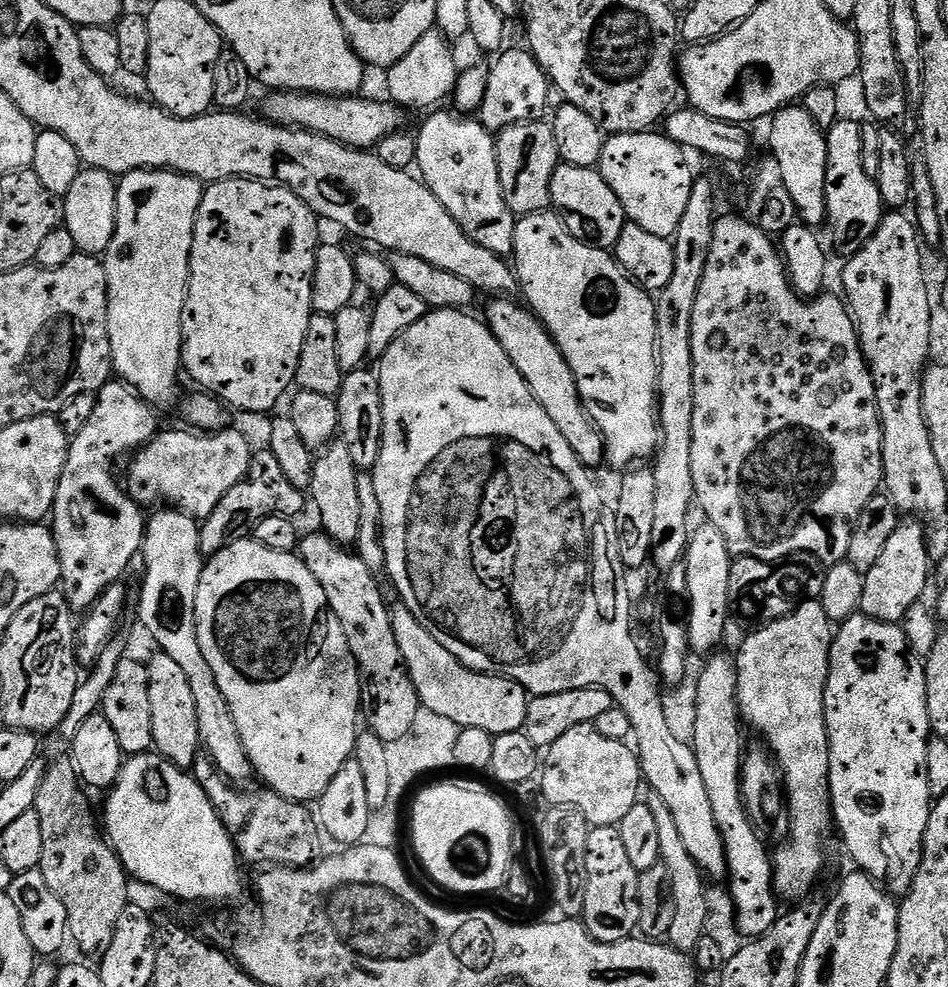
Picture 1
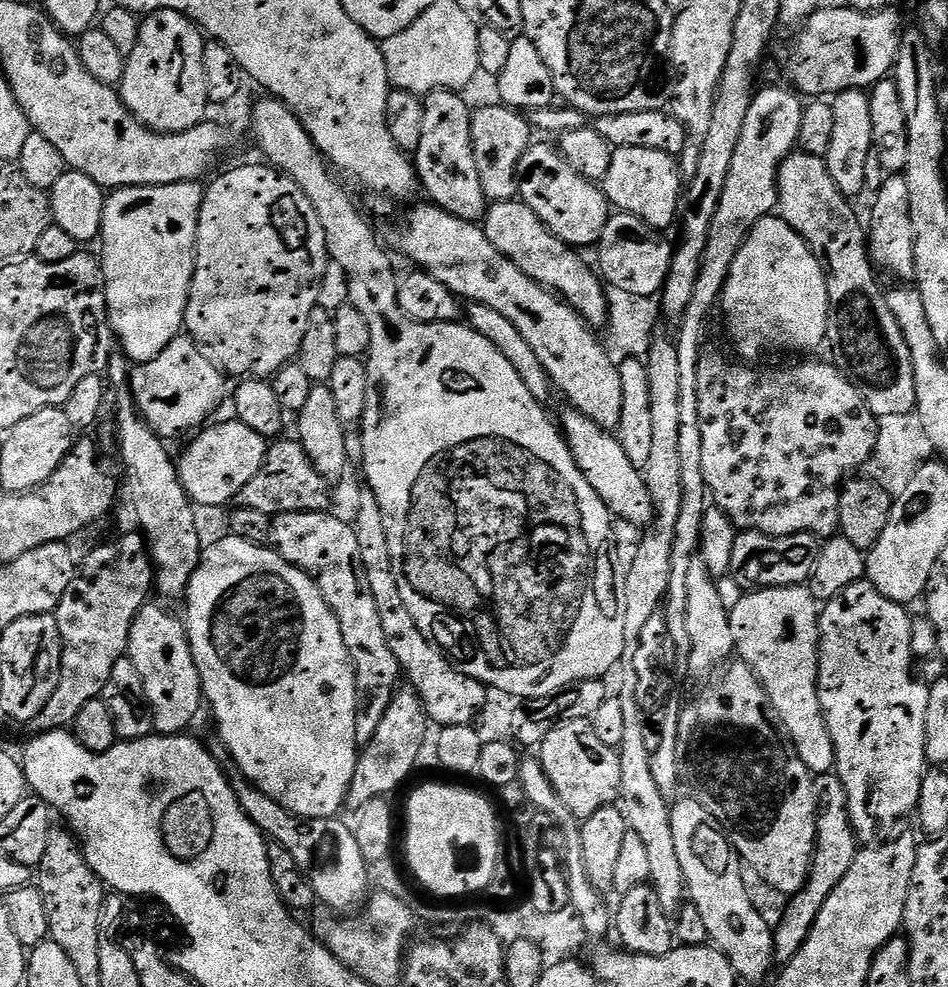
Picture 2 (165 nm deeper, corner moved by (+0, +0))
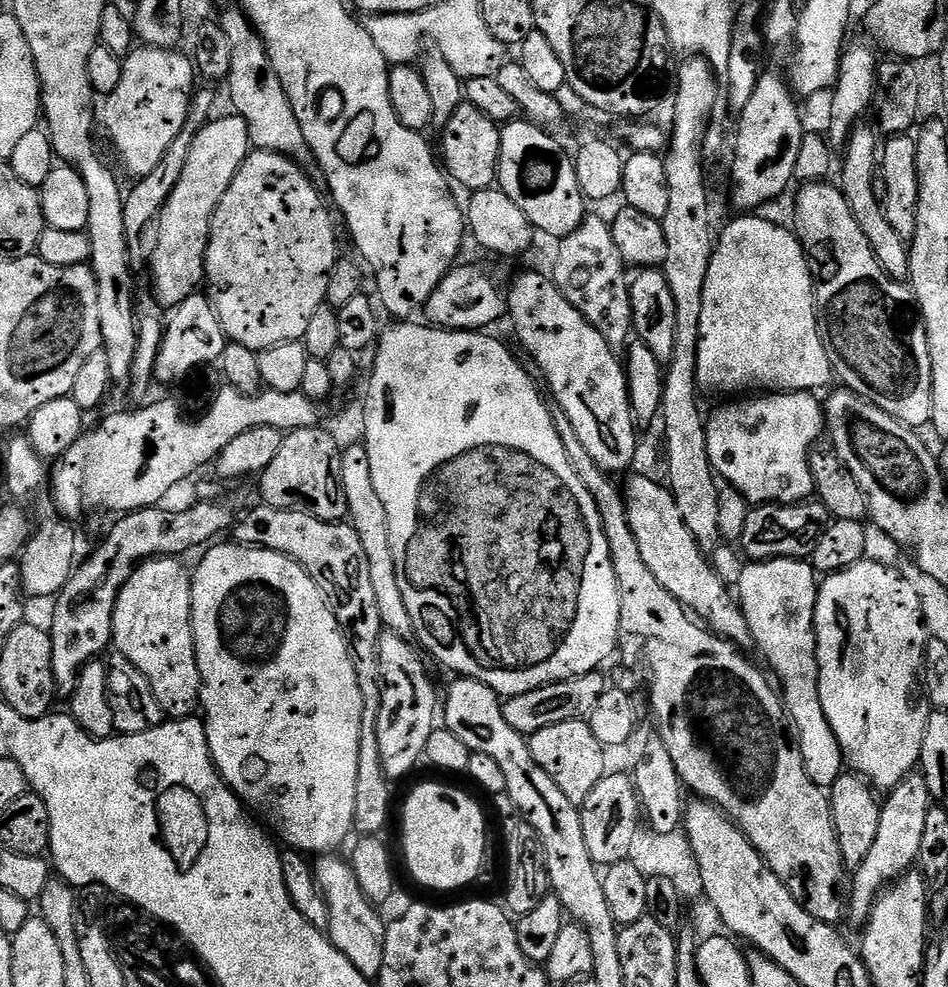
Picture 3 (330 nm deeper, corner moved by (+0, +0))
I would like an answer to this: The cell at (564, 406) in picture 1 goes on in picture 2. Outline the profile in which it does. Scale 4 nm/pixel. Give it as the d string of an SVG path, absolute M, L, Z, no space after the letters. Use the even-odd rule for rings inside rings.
M571 406L565 409L560 420L558 416L558 427L578 470L584 472L586 482L590 482L594 494L602 498L602 502L617 521L625 520L636 528L641 527L640 529L651 524L656 511L650 502L646 482L641 469L636 468L634 462L630 462L629 456L626 455L626 450L622 450L619 439L609 429L598 426L598 422L586 418L586 414L582 414L578 409Z

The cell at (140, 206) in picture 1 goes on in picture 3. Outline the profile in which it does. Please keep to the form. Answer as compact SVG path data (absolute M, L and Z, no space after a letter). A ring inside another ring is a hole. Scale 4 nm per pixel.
M235 114L227 115L221 120L209 120L194 138L194 146L190 146L186 166L182 169L182 178L178 178L178 186L174 186L174 194L170 194L155 225L152 288L161 305L180 304L199 289L196 288L199 284L201 287L205 283L204 255L208 249L212 219L218 210L218 202L222 202L222 194L226 194L230 182L234 182L234 174L238 174L250 151L246 122Z

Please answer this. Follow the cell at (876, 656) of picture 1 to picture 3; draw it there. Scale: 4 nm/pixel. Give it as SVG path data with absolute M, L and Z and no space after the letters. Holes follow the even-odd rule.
M873 558L860 560L854 566L843 568L841 572L825 575L819 581L816 593L816 657L820 667L820 697L822 710L838 738L840 748L844 751L847 767L853 773L859 774L872 785L873 789L891 790L904 776L919 765L922 738L926 730L930 705L922 691L922 665L924 663L924 649L926 647L926 631L923 612L919 606L919 596L915 593L914 586L910 586L904 572L895 572L884 564L879 564Z

